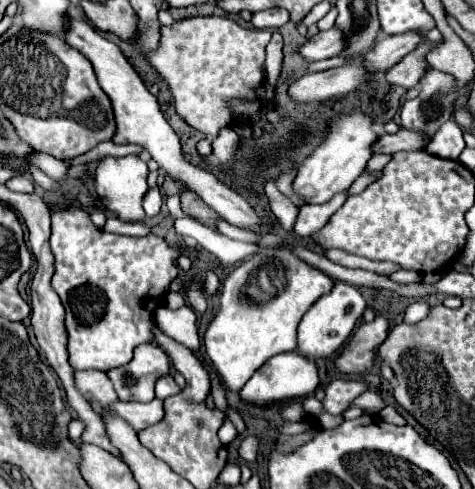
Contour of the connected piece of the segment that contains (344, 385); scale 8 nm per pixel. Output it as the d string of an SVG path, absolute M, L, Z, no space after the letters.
M336 379L336 381L328 383L324 391L326 391L326 397L322 399L324 411L330 413L330 415L340 415L340 413L344 413L352 405L352 401L358 395L368 391L368 385L364 381Z

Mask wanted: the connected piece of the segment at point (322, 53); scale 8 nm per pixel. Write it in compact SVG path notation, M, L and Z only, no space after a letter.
M332 27L328 31L318 31L302 49L300 53L310 59L310 61L318 61L318 59L328 59L334 55L340 55L346 49L346 37L338 27Z

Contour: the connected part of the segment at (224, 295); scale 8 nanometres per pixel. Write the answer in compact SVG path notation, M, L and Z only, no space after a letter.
M260 247L256 255L242 261L238 267L234 267L234 271L226 275L220 287L220 309L212 319L204 337L206 355L212 359L214 368L222 377L226 388L240 391L244 383L252 377L252 373L258 367L262 367L272 355L296 349L296 331L298 331L300 319L320 295L330 291L332 285L334 285L332 277L304 263L300 257L296 257L290 251L290 247Z

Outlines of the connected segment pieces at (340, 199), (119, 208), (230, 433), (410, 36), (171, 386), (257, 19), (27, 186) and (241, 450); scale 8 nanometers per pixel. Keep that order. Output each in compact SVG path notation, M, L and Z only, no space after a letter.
M340 191L338 195L334 195L328 203L322 205L304 205L300 207L300 213L296 217L294 223L294 231L302 237L310 237L314 231L318 231L320 227L324 227L324 223L328 223L330 215L344 205L344 201L348 199L348 191Z
M138 155L128 157L104 157L96 167L96 193L100 201L122 221L136 223L146 217L142 209L142 199L148 191L148 165Z
M226 419L226 423L224 423L224 425L222 425L222 429L218 431L220 441L222 441L222 443L232 443L232 441L236 439L236 435L238 435L236 427L230 423L230 419Z
M408 31L402 35L390 35L380 41L376 41L374 49L366 53L364 67L368 67L372 73L384 73L394 63L398 63L404 55L414 51L426 37L418 31Z
M166 375L164 379L158 379L158 383L156 383L156 397L166 399L166 397L172 397L172 395L178 395L178 393L180 393L180 387L176 385L172 375Z
M272 7L266 11L258 11L252 15L252 25L256 29L280 29L284 23L288 23L288 11L282 7Z
M28 175L10 179L10 181L6 183L6 187L8 187L10 191L20 191L20 193L34 193L34 181L32 181Z
M244 437L244 441L238 447L238 455L244 461L248 461L248 463L256 461L256 455L258 455L258 439L256 437Z

